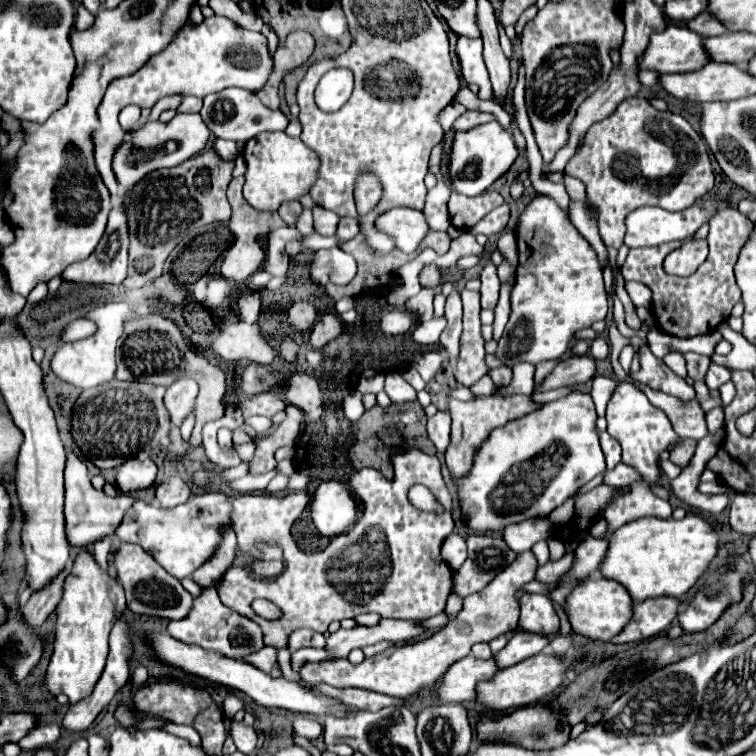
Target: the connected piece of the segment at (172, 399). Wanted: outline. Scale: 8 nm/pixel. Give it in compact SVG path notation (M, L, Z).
M180 378L168 386L164 394L164 404L176 426L180 426L182 420L194 410L196 394L198 394L198 384L192 378Z

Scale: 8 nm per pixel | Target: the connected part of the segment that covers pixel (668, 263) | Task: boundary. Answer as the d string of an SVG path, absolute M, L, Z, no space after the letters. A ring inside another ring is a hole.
M686 240L680 248L670 252L664 260L664 270L674 276L690 276L698 270L698 266L706 260L708 248L706 240Z

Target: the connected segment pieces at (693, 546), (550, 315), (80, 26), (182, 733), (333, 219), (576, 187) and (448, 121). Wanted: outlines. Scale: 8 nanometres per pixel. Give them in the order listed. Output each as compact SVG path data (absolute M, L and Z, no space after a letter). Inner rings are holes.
M686 514L682 520L676 518L640 518L630 524L624 524L608 538L608 552L600 564L600 574L608 580L616 580L626 588L634 602L642 602L646 598L672 596L682 598L708 568L718 550L718 536L714 528L700 516Z
M538 196L530 202L520 216L516 238L520 262L512 288L512 314L494 352L510 368L518 362L540 364L560 358L570 348L576 330L590 328L608 312L602 266L594 248L578 236L578 230L550 196Z
M82 4L76 8L76 30L86 30L86 28L90 28L92 26L92 22L94 22L94 14L90 14Z
M167 722L161 730L167 731L173 735L188 740L193 746L201 746L201 738L198 732L188 725L178 725Z
M314 206L312 208L312 218L314 218L314 232L322 234L322 236L334 236L336 232L336 224L338 224L338 216L330 214L328 210Z
M564 172L564 186L566 186L566 192L568 192L570 200L578 200L578 202L584 200L584 196L586 196L586 194L584 194L584 184L578 182L576 178L568 176L566 172Z
M454 102L454 104L448 104L440 114L438 114L438 122L442 124L442 128L444 128L444 132L448 132L448 130L452 130L452 122L462 114L462 112L466 112L467 109L462 106L462 104L458 104L458 102Z

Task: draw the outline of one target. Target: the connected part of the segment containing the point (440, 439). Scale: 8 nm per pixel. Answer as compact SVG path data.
M438 412L427 420L427 434L438 450L438 458L442 458L448 442L450 442L451 419L446 412Z

